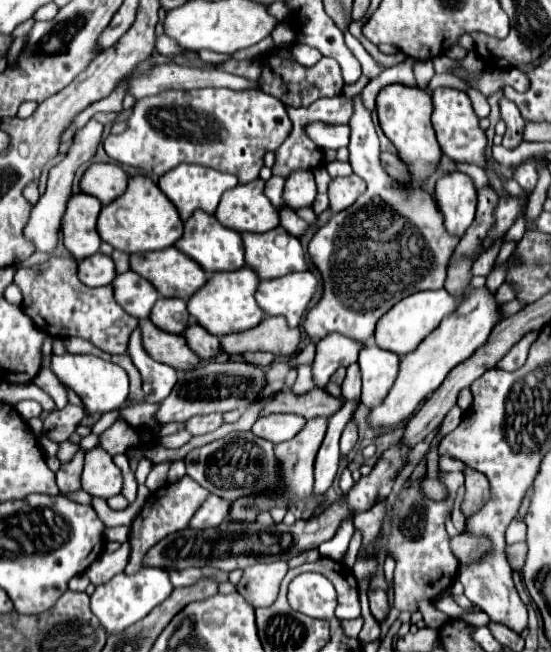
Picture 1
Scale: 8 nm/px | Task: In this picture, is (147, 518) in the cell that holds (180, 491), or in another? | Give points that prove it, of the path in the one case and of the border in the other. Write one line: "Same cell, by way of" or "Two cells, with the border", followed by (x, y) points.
Same cell, by way of (153, 511)

